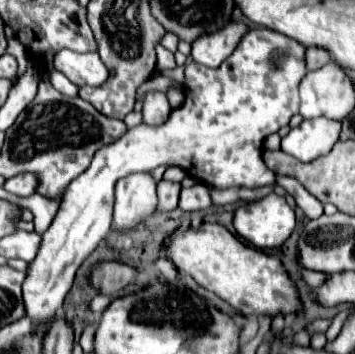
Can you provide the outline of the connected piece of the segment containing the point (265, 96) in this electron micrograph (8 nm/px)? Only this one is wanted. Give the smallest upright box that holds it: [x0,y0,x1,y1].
[23,28,305,326]

